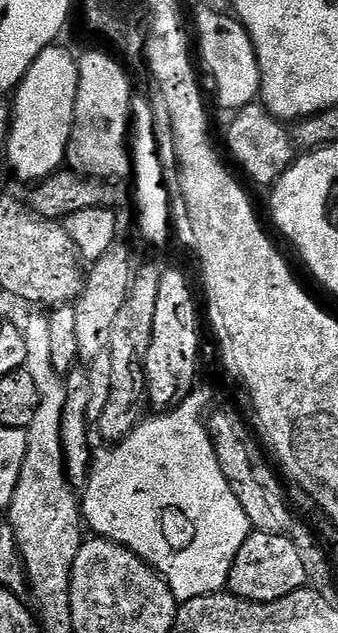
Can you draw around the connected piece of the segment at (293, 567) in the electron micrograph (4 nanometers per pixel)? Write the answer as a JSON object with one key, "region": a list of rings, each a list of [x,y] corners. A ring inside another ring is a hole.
{"region":[[[253,530],[249,532],[246,542],[242,542],[242,550],[238,550],[234,566],[230,566],[226,588],[243,600],[269,604],[278,598],[286,598],[286,594],[294,594],[308,583],[306,566],[287,534],[279,536]]]}

